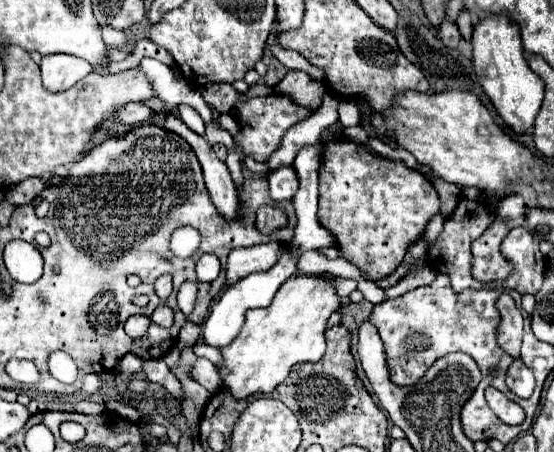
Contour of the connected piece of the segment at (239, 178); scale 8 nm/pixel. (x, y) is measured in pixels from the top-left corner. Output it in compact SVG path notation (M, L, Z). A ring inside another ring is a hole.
M234 150L228 151L228 156L226 158L226 164L230 170L230 174L233 182L236 186L239 186L243 182L243 170L241 168L241 155Z

